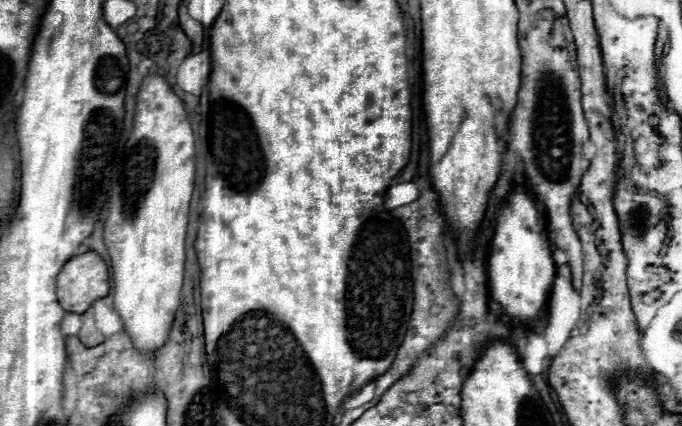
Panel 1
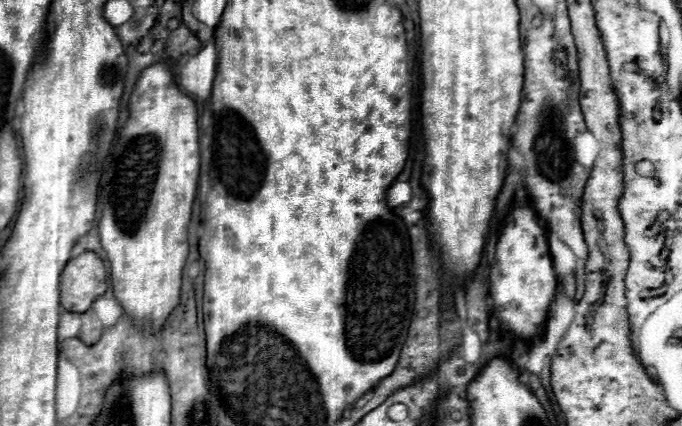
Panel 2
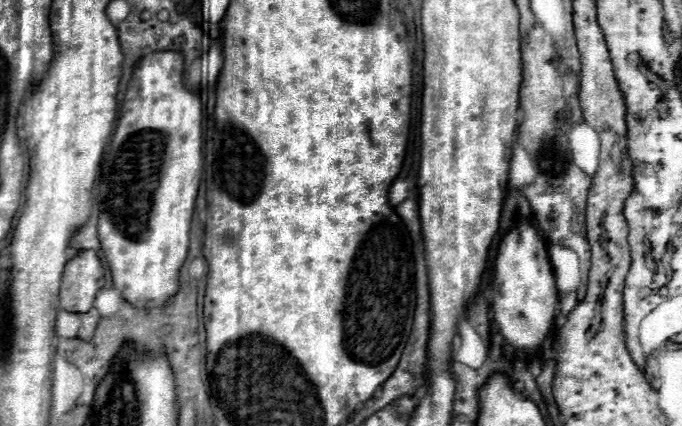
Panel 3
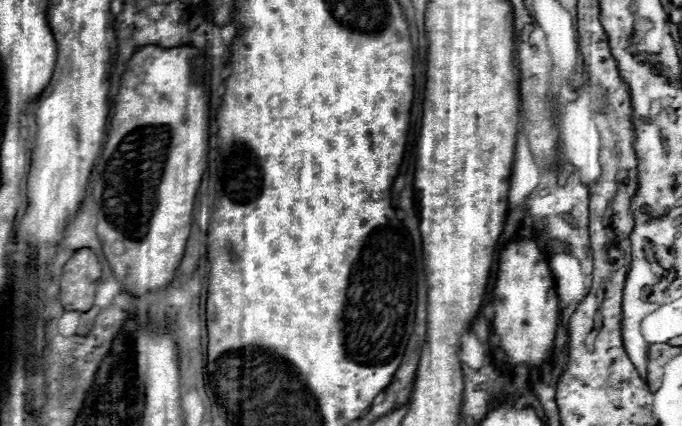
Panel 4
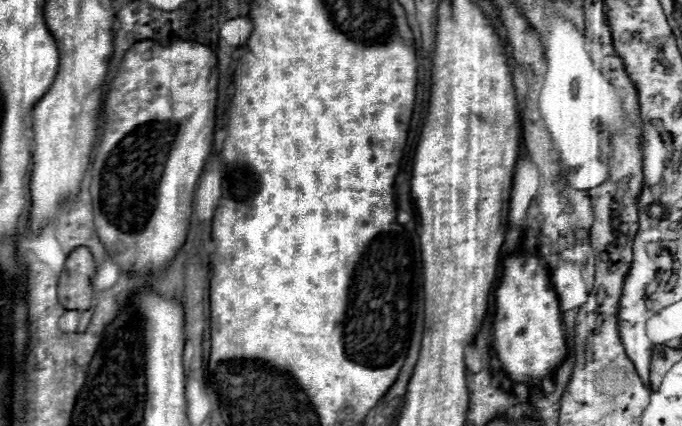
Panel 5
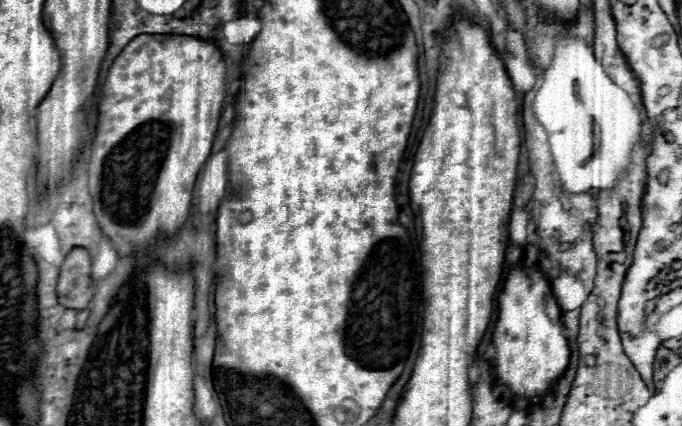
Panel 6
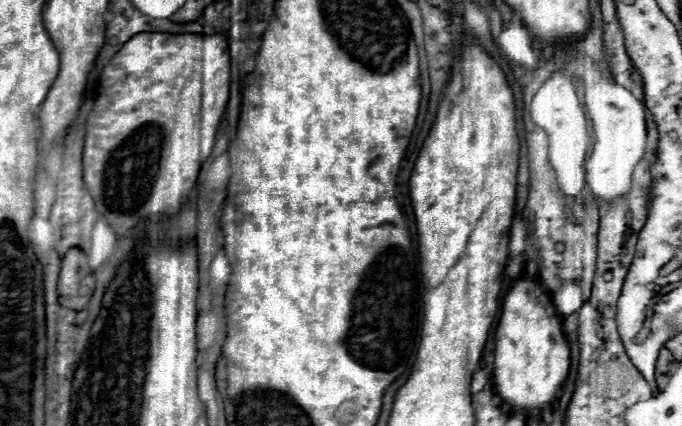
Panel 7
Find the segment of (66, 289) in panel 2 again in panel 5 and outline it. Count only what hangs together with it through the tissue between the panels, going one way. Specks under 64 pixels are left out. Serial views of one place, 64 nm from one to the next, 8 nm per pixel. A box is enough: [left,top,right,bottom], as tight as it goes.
[58,246,96,310]

